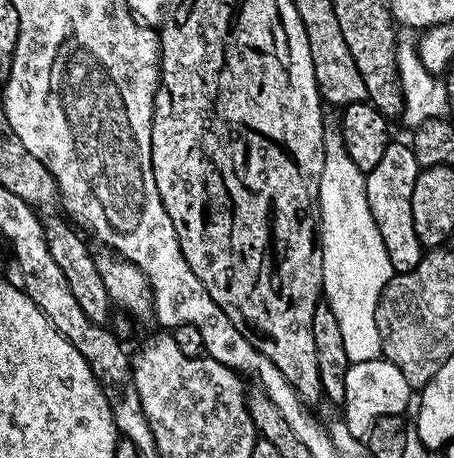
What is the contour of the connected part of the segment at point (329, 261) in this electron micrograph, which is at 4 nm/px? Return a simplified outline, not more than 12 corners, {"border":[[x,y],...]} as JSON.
{"border":[[324,132],[322,295],[349,363],[381,358],[394,274],[366,175]]}

